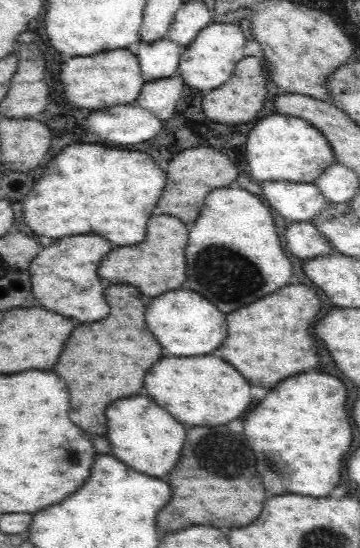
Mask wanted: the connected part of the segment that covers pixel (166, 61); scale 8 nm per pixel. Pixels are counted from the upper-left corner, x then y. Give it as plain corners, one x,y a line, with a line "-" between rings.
165,36
153,42
139,40
138,43
139,50
135,56
144,82
169,78
175,74
180,58
180,46
176,42

